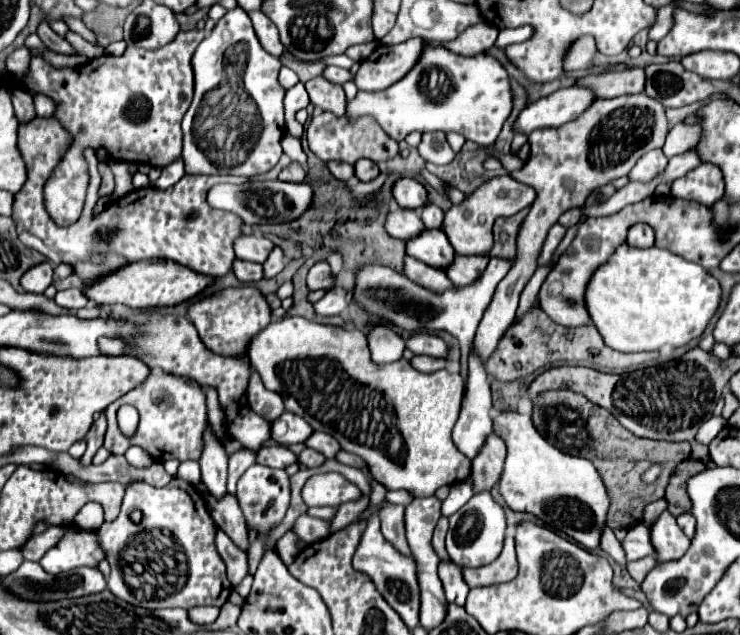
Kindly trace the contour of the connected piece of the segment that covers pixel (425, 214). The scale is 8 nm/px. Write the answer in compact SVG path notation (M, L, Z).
M425 204L421 208L421 220L423 220L427 230L441 228L441 224L443 224L443 210L439 206L435 206L435 204Z

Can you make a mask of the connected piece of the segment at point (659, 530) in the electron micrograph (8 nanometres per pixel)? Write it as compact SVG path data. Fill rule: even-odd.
M667 510L653 522L651 526L651 544L657 552L657 562L671 562L679 560L687 548L689 548L689 538L679 530L675 516L671 516Z

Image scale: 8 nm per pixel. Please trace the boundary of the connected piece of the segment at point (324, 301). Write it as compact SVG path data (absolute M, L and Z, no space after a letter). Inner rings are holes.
M341 286L331 288L319 302L313 304L313 310L317 318L341 314L345 310L345 290Z

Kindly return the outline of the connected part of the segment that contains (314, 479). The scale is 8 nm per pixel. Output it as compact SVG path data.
M315 474L303 486L303 502L307 506L334 506L359 500L361 492L355 484L347 482L341 474Z

